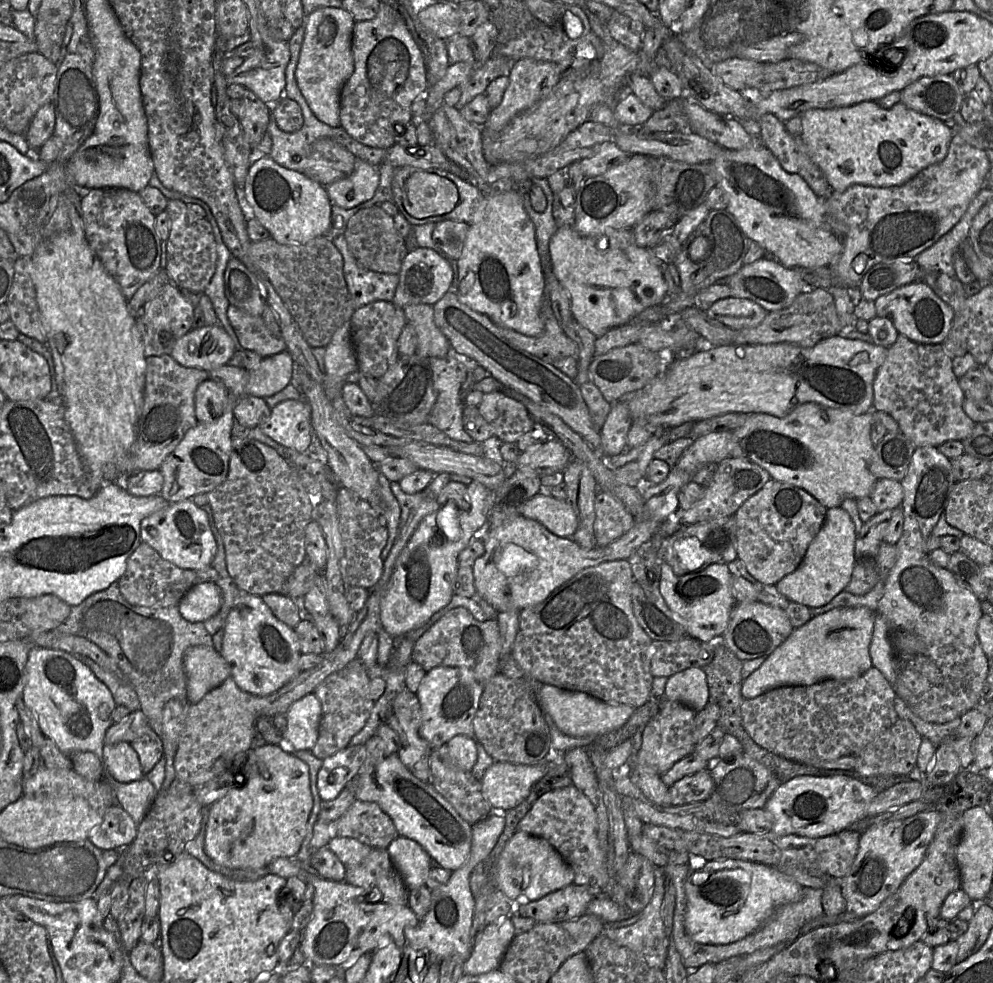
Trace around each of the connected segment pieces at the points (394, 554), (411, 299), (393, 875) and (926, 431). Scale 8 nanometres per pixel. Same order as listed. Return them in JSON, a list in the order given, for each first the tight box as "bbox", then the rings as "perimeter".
[{"bbox":[372,482,439,591],"perimeter":[[[391,482],[390,487],[401,510],[400,522],[395,543],[387,558],[384,559],[383,575],[372,591],[381,591],[387,587],[400,552],[423,518],[439,508],[436,498],[429,493],[407,494],[397,482]]]},{"bbox":[392,246,454,307],"perimeter":[[[415,246],[406,254],[399,276],[399,283],[395,291],[392,303],[405,307],[410,304],[434,305],[450,289],[454,279],[451,264],[431,248]]]},{"bbox":[344,848,409,905],"perimeter":[[[372,848],[361,863],[345,868],[344,881],[362,887],[367,901],[408,905],[409,889],[387,849]]]},{"bbox":[873,333,976,448],"perimeter":[[[899,333],[895,343],[888,348],[887,356],[876,373],[873,383],[873,410],[890,415],[915,448],[938,447],[950,440],[963,441],[972,433],[976,423],[964,412],[964,400],[959,379],[952,370],[952,358],[945,352],[942,344],[913,342]]]}]

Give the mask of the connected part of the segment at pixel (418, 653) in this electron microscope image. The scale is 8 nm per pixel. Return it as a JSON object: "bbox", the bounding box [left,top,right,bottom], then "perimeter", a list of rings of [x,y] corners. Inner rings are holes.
{"bbox":[412,607,501,685],"perimeter":[[[464,607],[449,610],[415,642],[412,660],[428,673],[438,666],[465,667],[484,685],[498,671],[501,659],[501,637],[497,619],[476,620]]]}

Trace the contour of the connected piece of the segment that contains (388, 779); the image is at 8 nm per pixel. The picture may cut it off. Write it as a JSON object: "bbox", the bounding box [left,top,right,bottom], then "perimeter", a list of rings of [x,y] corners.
{"bbox":[355,754,473,872],"perimeter":[[[398,754],[368,759],[355,781],[356,800],[375,802],[392,819],[399,835],[419,843],[433,862],[454,872],[469,858],[473,826],[434,787],[414,776]]]}

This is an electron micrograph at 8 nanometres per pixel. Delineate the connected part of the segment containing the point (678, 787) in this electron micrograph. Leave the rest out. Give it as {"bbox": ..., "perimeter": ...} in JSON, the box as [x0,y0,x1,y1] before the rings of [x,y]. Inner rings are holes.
{"bbox":[669,768,714,806],"perimeter":[[[706,768],[680,779],[669,787],[671,806],[706,801],[711,798],[713,791],[714,781],[710,768]]]}

